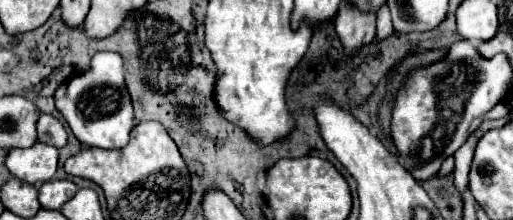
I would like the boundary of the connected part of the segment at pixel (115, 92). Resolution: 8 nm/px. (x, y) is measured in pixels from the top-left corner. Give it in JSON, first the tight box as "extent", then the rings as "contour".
{"extent":[54,52,134,148],"contour":[[[98,52],[92,58],[90,68],[84,74],[64,82],[56,90],[54,98],[56,108],[82,144],[96,148],[124,148],[128,144],[128,134],[134,126],[134,110],[124,84],[122,56],[118,52]]]}

